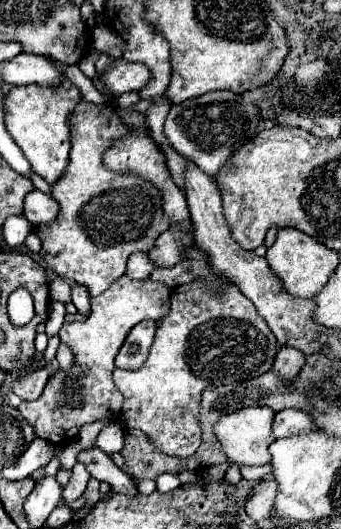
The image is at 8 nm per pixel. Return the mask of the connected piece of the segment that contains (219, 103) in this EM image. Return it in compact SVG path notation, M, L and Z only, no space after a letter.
M217 90L197 100L173 104L165 120L165 138L175 152L191 160L197 168L201 168L203 172L207 172L209 178L215 180L217 174L229 164L237 148L259 132L259 122L261 114L255 104L245 102L241 94Z

